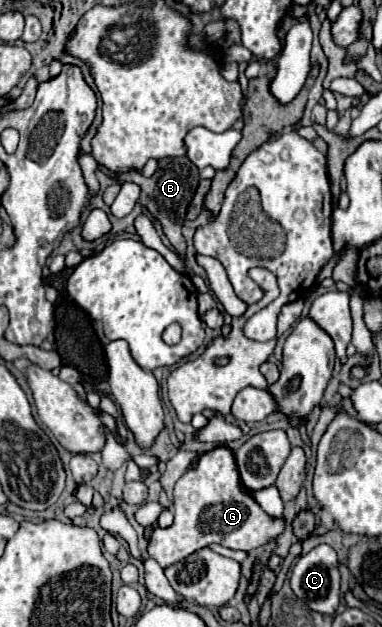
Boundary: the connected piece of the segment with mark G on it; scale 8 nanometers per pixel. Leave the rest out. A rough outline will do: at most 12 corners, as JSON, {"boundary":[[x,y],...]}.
{"boundary":[[233,451],[175,483],[173,525],[149,557],[169,567],[213,543],[253,551],[283,531],[243,489]]}

